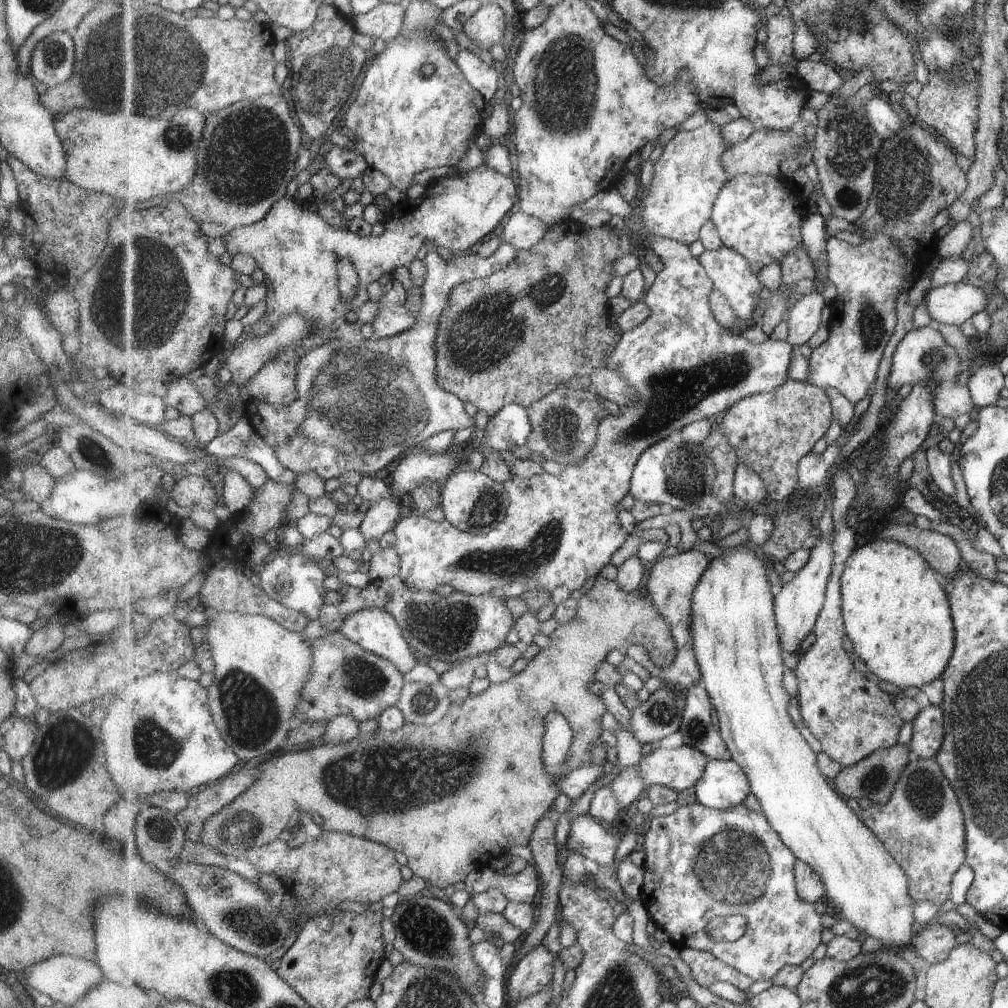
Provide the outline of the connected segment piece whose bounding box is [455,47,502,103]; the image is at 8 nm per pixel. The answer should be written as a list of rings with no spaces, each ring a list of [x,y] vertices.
[[[461,47],[456,49],[455,62],[463,72],[465,80],[474,90],[479,91],[487,103],[496,90],[496,81],[502,71],[493,65],[486,65],[477,55],[472,54],[471,50]]]

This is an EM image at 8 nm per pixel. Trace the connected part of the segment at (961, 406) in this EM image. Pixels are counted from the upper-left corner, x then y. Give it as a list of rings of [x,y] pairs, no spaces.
[[[942,382],[933,386],[933,404],[937,419],[957,418],[960,414],[978,411],[969,387],[957,386],[956,382]]]

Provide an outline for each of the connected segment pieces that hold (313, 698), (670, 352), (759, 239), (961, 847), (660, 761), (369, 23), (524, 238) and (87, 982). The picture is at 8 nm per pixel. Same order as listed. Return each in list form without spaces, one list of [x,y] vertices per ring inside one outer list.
[[[339,631],[330,632],[323,638],[313,640],[313,662],[311,662],[311,676],[301,692],[301,698],[297,702],[295,710],[296,723],[303,722],[327,722],[341,714],[351,714],[359,722],[376,719],[388,708],[394,707],[401,700],[401,693],[408,683],[405,673],[401,672],[393,662],[386,658],[363,650],[359,644],[355,644],[350,638],[345,638]]]
[[[653,236],[651,238],[651,244],[648,246],[665,262],[665,268],[663,268],[661,272],[656,273],[656,279],[646,292],[643,300],[647,303],[647,306],[651,308],[652,315],[643,322],[639,328],[623,332],[621,340],[617,343],[613,354],[611,354],[611,360],[609,360],[608,366],[609,368],[615,368],[619,374],[623,374],[623,376],[629,378],[629,384],[635,388],[635,394],[631,394],[629,398],[637,398],[637,400],[629,400],[629,404],[620,406],[618,416],[607,415],[601,420],[599,442],[595,444],[595,448],[587,454],[587,458],[585,458],[581,464],[564,466],[562,471],[557,475],[544,472],[533,475],[531,478],[521,478],[513,475],[511,480],[504,482],[505,490],[507,490],[507,496],[509,496],[510,500],[508,515],[507,518],[494,529],[490,529],[483,534],[474,535],[470,532],[459,530],[459,528],[453,526],[452,522],[447,520],[438,522],[420,515],[401,519],[393,530],[396,535],[395,547],[400,556],[401,580],[405,580],[409,586],[417,589],[417,592],[427,591],[433,593],[434,590],[437,590],[437,586],[449,585],[452,586],[453,590],[463,592],[463,594],[473,596],[493,594],[493,596],[508,599],[524,597],[526,594],[529,594],[531,590],[553,592],[553,590],[559,588],[559,586],[566,586],[571,591],[581,588],[589,578],[596,579],[599,572],[601,572],[607,564],[611,564],[611,556],[621,548],[621,545],[627,540],[627,536],[629,536],[629,533],[626,532],[623,526],[621,526],[621,522],[619,522],[619,504],[621,504],[623,498],[630,493],[635,465],[645,450],[651,448],[653,444],[669,438],[675,430],[681,431],[693,422],[705,420],[705,418],[709,418],[709,416],[713,416],[713,414],[719,414],[719,412],[723,412],[723,410],[728,411],[734,404],[741,402],[745,397],[771,392],[789,380],[789,366],[791,366],[791,360],[793,360],[793,356],[795,356],[798,350],[796,346],[791,346],[786,340],[773,340],[773,338],[767,339],[762,344],[755,344],[749,340],[745,340],[738,331],[732,331],[721,326],[721,323],[716,319],[716,315],[714,315],[712,311],[711,296],[716,290],[715,285],[711,282],[711,278],[709,278],[703,264],[697,260],[697,257],[691,254],[689,245],[677,240],[671,240],[671,238],[663,238],[663,236]]]
[[[743,174],[731,177],[731,180],[725,184],[721,194],[717,196],[715,208],[713,209],[712,221],[717,226],[719,234],[725,246],[739,252],[749,259],[749,262],[767,266],[771,262],[782,264],[783,258],[791,252],[803,246],[803,218],[808,217],[806,214],[804,199],[801,194],[795,190],[788,179],[782,175],[775,174]]]
[[[913,757],[891,800],[885,804],[872,802],[860,817],[907,874],[915,904],[925,900],[943,904],[950,899],[953,876],[967,860],[965,814],[936,757]]]
[[[689,745],[655,748],[636,765],[647,787],[667,786],[678,792],[694,788],[705,774],[710,759]]]
[[[381,3],[364,15],[352,15],[351,24],[357,33],[381,38],[386,42],[397,39],[404,29],[406,4]]]
[[[517,211],[504,225],[501,238],[502,242],[511,243],[517,250],[530,249],[543,240],[549,229],[540,218]]]
[[[65,955],[51,956],[47,960],[41,960],[33,966],[27,966],[23,973],[25,984],[32,988],[30,989],[32,994],[45,995],[55,1002],[62,1002],[65,1007],[74,1006],[77,998],[81,998],[87,990],[97,986],[99,980],[103,978],[99,974],[99,968],[93,962],[85,962],[85,960]]]

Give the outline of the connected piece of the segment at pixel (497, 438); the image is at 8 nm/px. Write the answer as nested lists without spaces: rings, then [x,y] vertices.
[[[511,403],[501,409],[499,414],[489,418],[485,430],[487,432],[487,446],[501,452],[503,450],[513,450],[517,446],[525,446],[532,430],[532,422],[527,407]]]

